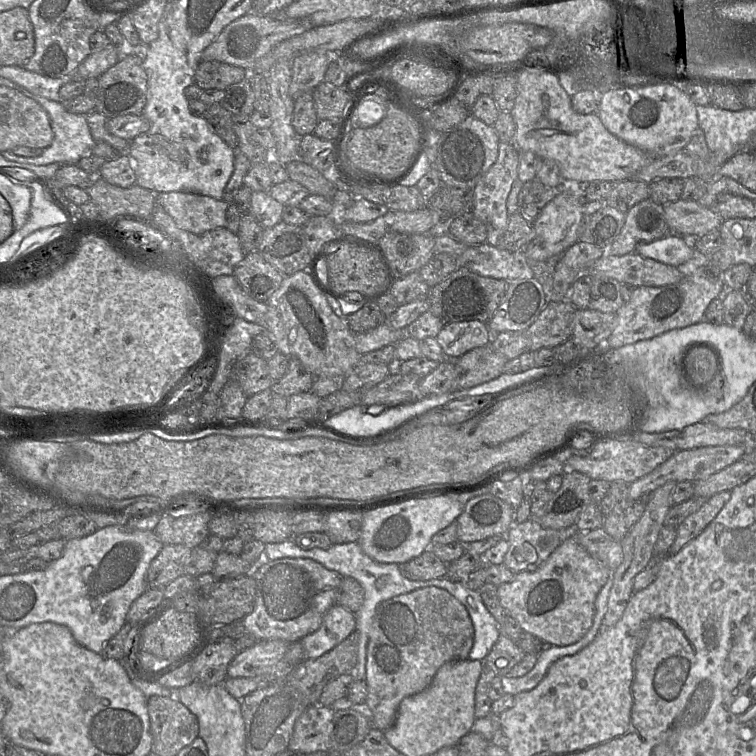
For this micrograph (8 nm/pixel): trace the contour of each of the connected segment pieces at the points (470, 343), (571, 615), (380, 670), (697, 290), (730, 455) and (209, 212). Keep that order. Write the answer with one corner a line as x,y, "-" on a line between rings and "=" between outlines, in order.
465,321
443,326
436,340
447,359
457,360
471,349
489,345
489,328
481,321
=
576,530
564,533
560,546
547,560
534,570
517,573
512,581
497,586
498,598
506,615
513,617
523,631
533,634
546,646
568,646
588,632
593,623
597,595
612,573
578,543
576,534
=
435,586
423,587
381,602
377,606
373,618
373,623
367,645
367,656
366,656
366,683
367,683
366,703
372,711
373,727
383,732
392,727
393,724
395,723
397,710
401,701
408,696
424,691
431,684
438,669
445,663
468,659
469,653
473,647
473,643
474,643
474,626
467,609
460,601
458,601
453,595
451,595
445,589
=
699,261
683,279
660,287
635,287
631,298
615,313
614,327
607,337
604,349
617,349
641,340
651,339
673,329
681,329
703,321
710,302
722,296
725,285
721,274
=
735,445
707,446
689,450
675,451
664,463
656,467
648,475
629,484
628,498
640,500
643,496
651,495
655,490
669,481
696,482
708,478
725,467
735,463
747,454
745,448
=
191,192
156,193
157,203
173,218
175,224
185,231
202,234
225,227
226,201

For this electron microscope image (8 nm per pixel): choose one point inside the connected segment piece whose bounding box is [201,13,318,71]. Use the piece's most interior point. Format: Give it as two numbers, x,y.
245,40

